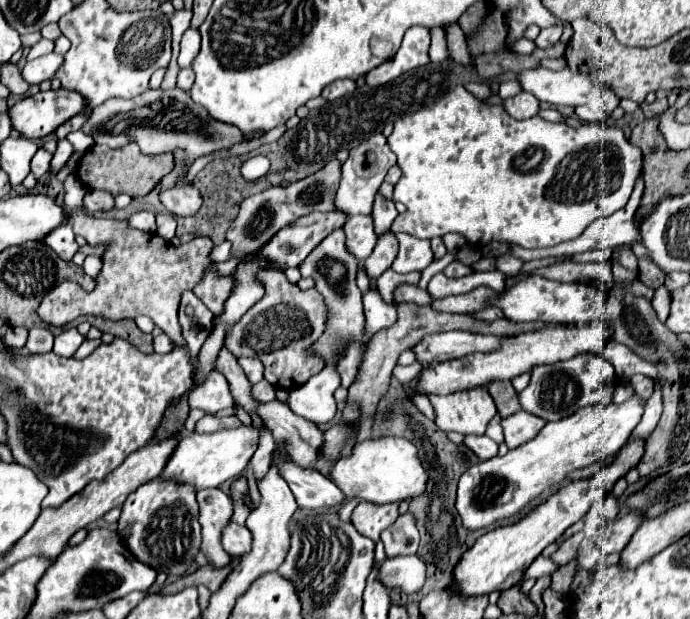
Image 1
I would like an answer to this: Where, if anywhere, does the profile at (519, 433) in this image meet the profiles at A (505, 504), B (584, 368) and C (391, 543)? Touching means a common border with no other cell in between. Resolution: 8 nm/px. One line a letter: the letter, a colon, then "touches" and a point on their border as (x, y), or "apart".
A: touches (530, 438)
B: touches (535, 414)
C: apart

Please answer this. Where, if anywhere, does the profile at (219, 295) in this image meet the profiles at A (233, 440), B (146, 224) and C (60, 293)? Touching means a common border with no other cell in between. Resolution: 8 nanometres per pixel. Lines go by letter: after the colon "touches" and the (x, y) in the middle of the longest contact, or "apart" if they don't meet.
A: apart
B: apart
C: touches (202, 278)

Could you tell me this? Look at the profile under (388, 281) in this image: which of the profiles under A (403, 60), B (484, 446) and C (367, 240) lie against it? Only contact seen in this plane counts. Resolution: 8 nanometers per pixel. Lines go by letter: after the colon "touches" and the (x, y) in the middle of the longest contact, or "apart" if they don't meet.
A: apart
B: apart
C: apart

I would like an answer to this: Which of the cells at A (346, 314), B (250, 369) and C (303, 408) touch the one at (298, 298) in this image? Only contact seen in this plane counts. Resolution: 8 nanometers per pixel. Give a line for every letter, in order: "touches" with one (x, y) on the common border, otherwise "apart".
A: touches (324, 328)
B: touches (257, 358)
C: touches (303, 383)

